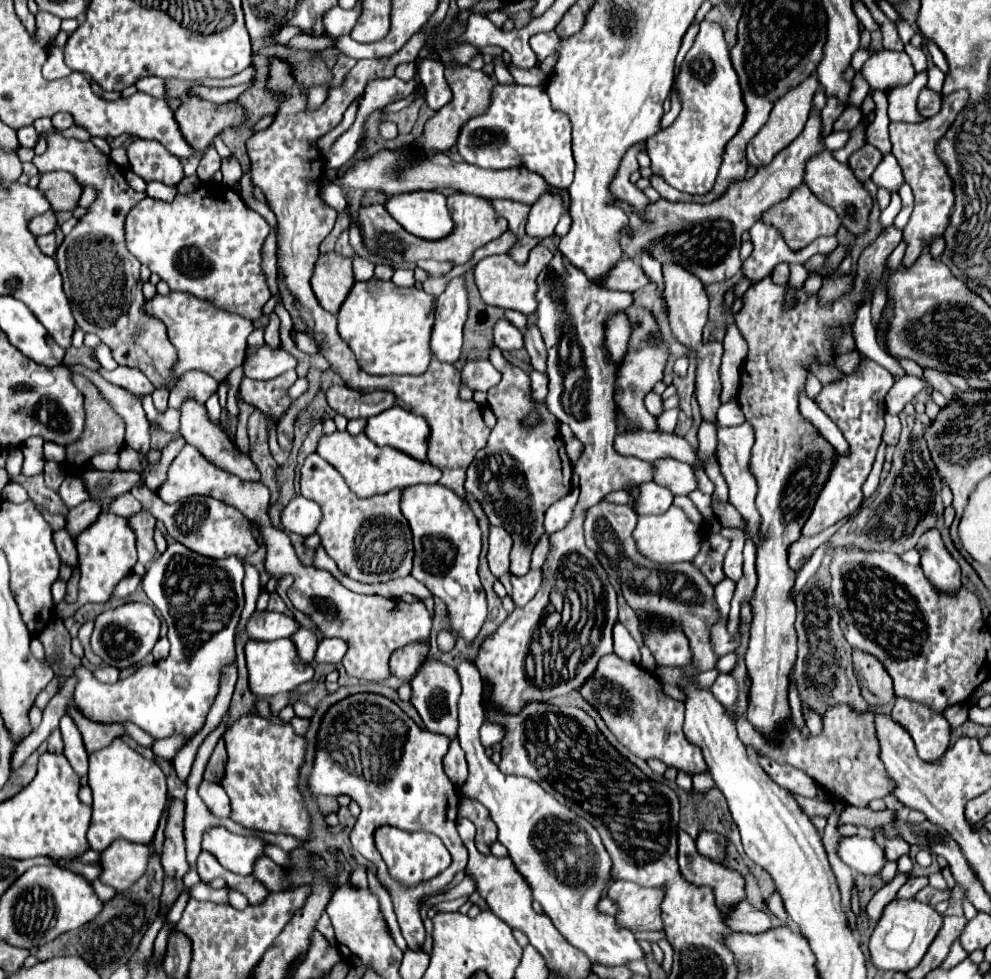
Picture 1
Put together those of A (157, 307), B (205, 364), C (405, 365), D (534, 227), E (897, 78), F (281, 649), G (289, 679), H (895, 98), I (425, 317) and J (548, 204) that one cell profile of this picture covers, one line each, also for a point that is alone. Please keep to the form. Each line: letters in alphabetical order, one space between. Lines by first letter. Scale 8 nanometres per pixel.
A B
C I
D J
E
F G
H

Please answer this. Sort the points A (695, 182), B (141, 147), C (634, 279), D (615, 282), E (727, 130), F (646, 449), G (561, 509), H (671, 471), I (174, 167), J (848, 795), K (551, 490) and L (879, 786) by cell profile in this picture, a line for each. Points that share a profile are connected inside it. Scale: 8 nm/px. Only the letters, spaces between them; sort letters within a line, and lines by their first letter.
A E
B I
C D
F
G
H
J L
K

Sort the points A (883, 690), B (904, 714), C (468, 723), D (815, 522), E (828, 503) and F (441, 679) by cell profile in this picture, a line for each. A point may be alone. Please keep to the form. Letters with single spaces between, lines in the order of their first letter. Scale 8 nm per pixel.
A
B
C
D E
F

